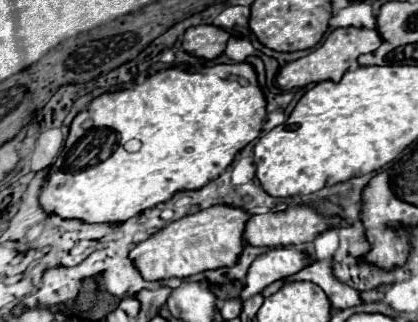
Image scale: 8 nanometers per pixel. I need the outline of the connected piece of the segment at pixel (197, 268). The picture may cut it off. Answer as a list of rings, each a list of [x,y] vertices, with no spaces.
[[[215,205],[193,215],[185,215],[163,229],[155,231],[147,239],[139,241],[131,251],[129,259],[139,269],[145,281],[161,281],[171,277],[189,277],[207,269],[231,267],[237,261],[243,245],[243,227],[249,215],[243,209]]]

